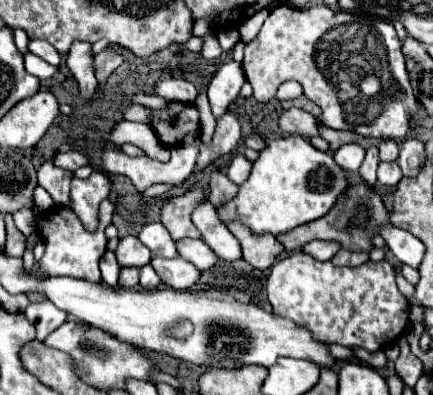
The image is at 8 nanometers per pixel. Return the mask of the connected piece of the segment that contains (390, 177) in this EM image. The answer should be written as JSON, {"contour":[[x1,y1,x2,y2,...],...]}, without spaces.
{"contour":[[395,161,393,163,381,163,377,169,377,179,381,185,395,187,403,179,403,173]]}

